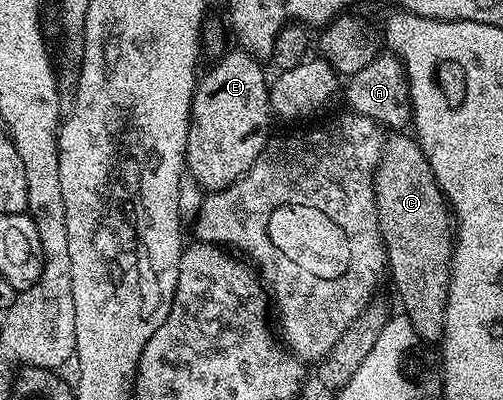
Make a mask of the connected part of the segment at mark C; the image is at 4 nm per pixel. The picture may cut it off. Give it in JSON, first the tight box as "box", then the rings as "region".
{"box":[376,132,454,343],"region":[[[396,132],[384,143],[380,167],[376,169],[378,224],[388,253],[387,273],[400,293],[403,313],[414,324],[421,343],[439,343],[444,336],[444,317],[452,279],[454,218],[449,203],[436,182],[434,172],[419,142]]]}

